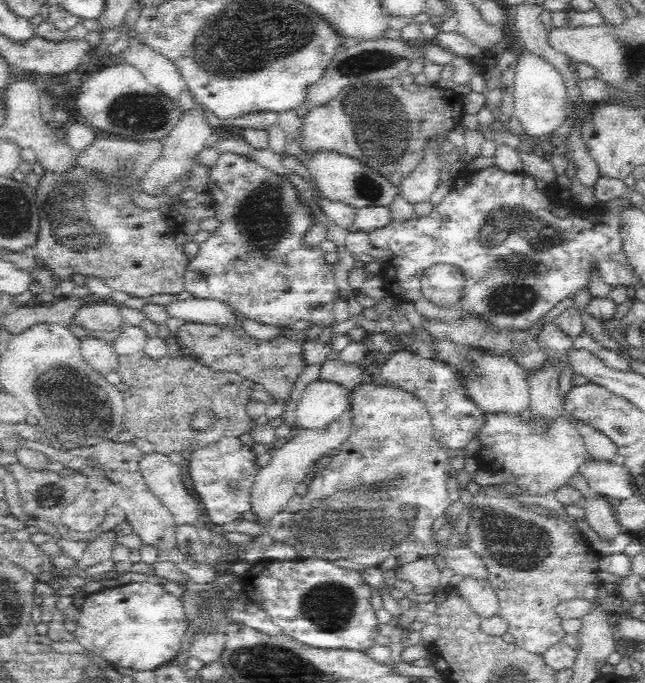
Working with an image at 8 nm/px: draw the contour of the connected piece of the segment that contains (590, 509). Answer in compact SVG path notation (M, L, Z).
M590 497L582 507L584 520L602 542L614 540L622 531L614 517L615 512L611 501L600 497Z

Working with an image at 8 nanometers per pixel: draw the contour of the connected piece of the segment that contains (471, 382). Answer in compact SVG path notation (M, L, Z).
M440 341L435 348L432 348L431 354L436 358L449 360L463 372L467 392L484 412L520 418L520 414L529 408L531 398L528 374L512 359L500 355L488 355L468 346Z

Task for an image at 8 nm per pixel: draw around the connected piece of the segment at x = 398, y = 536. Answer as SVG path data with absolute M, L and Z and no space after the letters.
M360 382L356 384L349 392L350 405L350 434L348 438L341 443L338 450L332 455L332 460L317 472L308 483L309 488L305 494L294 494L292 500L288 502L284 510L276 512L272 518L264 520L264 522L251 522L241 518L239 521L231 522L230 524L223 525L224 532L242 532L252 537L259 537L267 534L274 539L274 543L288 544L294 548L298 555L327 559L330 561L349 563L360 571L372 570L372 568L380 568L381 564L387 562L396 563L396 568L404 563L408 563L412 559L417 559L419 554L423 554L426 558L431 558L435 553L435 526L434 522L446 512L446 508L451 504L450 496L448 495L448 470L449 458L448 448L440 444L433 434L431 425L431 416L424 406L424 403L415 396L411 396L406 390L396 389L388 386L378 386L373 383Z

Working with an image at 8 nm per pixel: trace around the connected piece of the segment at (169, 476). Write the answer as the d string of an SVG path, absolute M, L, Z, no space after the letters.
M156 452L145 455L140 461L139 471L144 477L148 488L156 495L156 498L174 515L177 525L195 525L197 520L204 519L204 510L200 500L194 498L186 484L182 482L181 466L170 461L169 455Z

